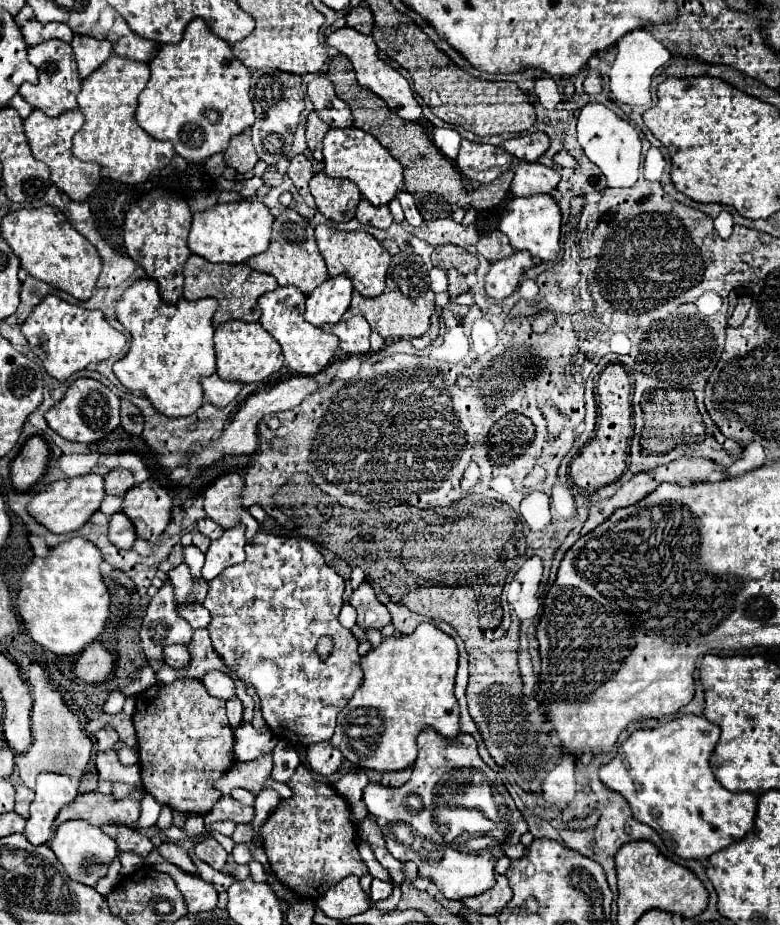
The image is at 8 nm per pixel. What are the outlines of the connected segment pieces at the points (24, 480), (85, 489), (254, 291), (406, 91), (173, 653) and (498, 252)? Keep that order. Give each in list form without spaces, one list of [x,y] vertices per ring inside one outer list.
[[[31,436],[13,460],[13,486],[23,492],[37,484],[49,462],[49,446],[41,436]]]
[[[85,474],[85,476],[77,476],[77,478],[57,480],[57,482],[51,482],[51,484],[39,488],[33,494],[31,502],[27,504],[27,510],[49,532],[63,534],[63,532],[79,530],[89,520],[89,516],[99,510],[103,496],[105,496],[103,478],[99,474]]]
[[[191,254],[187,264],[183,266],[183,278],[185,278],[183,296],[187,300],[199,300],[199,298],[209,298],[209,296],[219,300],[219,310],[213,316],[215,324],[221,324],[233,318],[257,322],[261,316],[257,298],[277,288],[277,280],[273,276],[255,272],[247,264],[211,264],[205,258],[195,256],[195,254]]]
[[[341,28],[337,32],[333,32],[331,36],[325,38],[325,44],[333,46],[335,50],[339,50],[343,56],[347,56],[353,64],[353,70],[357,74],[357,82],[369,90],[373,90],[373,94],[377,94],[379,98],[383,98],[387,102],[387,106],[391,110],[395,110],[395,114],[403,120],[421,120],[421,106],[417,104],[409,82],[395,70],[391,68],[387,62],[383,62],[381,58],[377,58],[377,46],[373,36],[363,36],[351,28]]]
[[[179,644],[167,646],[163,652],[165,652],[165,664],[169,664],[171,668],[183,668],[191,660],[189,650],[185,646],[179,646]]]
[[[499,230],[491,232],[489,236],[483,236],[479,242],[477,242],[477,252],[481,256],[485,256],[489,262],[497,262],[497,260],[503,260],[507,256],[513,254],[513,248],[507,240],[507,236]]]

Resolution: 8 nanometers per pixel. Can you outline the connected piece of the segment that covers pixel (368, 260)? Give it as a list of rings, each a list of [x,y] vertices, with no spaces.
[[[319,224],[315,228],[315,238],[317,238],[317,246],[325,258],[329,276],[337,276],[337,274],[349,276],[355,290],[369,298],[375,298],[385,290],[385,276],[387,276],[391,256],[371,234],[367,234],[365,230],[345,232],[345,230],[329,228],[327,224]]]

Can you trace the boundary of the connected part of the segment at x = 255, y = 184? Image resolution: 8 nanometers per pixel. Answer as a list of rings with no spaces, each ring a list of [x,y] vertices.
[[[253,176],[249,180],[243,180],[243,184],[241,184],[241,196],[243,198],[253,198],[261,186],[263,186],[263,180],[257,178],[257,176]]]

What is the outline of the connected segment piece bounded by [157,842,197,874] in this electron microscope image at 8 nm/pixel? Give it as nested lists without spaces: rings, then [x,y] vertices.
[[[165,842],[165,844],[161,844],[157,850],[161,852],[161,856],[163,856],[165,860],[169,860],[171,864],[175,864],[179,870],[183,870],[183,872],[187,872],[187,874],[197,874],[197,868],[195,868],[195,864],[191,862],[187,850],[181,848],[179,844]]]

